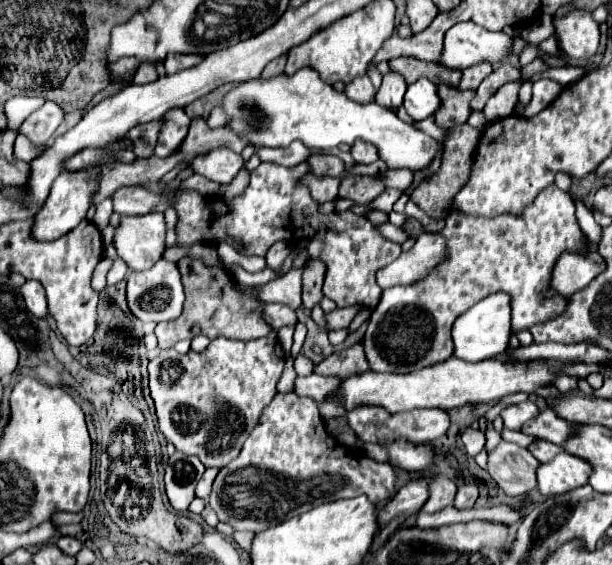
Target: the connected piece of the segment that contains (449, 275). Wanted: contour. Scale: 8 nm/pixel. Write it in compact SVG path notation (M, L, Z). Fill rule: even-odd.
M551 185L535 197L533 205L529 205L519 217L507 215L497 217L495 221L487 221L483 217L467 217L459 211L451 211L445 219L445 227L437 233L445 237L447 257L435 269L429 269L427 275L411 285L389 287L383 291L379 305L373 309L367 325L367 335L363 337L363 347L367 349L369 369L373 371L417 371L437 361L447 361L453 355L451 341L451 325L463 315L471 305L479 303L483 297L505 291L511 295L513 307L513 333L523 329L531 329L543 321L555 319L567 309L567 299L559 293L547 297L551 287L551 275L557 259L563 253L579 253L585 255L589 249L589 241L575 217L575 201L569 193Z

